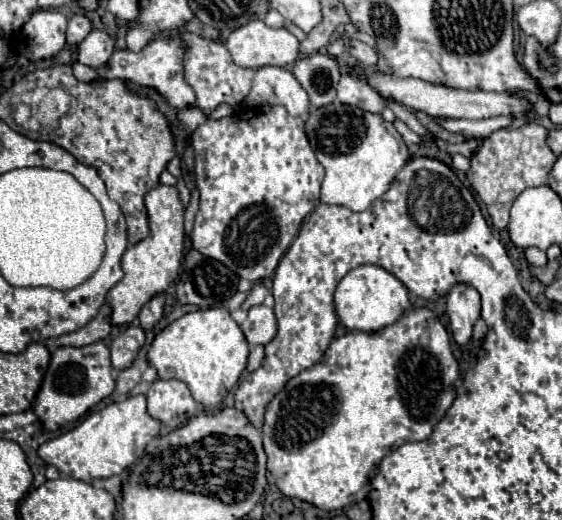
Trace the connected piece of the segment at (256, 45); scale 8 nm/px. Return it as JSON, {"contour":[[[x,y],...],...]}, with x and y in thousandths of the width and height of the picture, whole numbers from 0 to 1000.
{"contour":[[[450,38],[411,62],[400,88],[407,92],[415,115],[432,131],[464,131],[464,127],[511,127],[532,112],[532,77],[511,54],[482,54],[468,38]]]}

